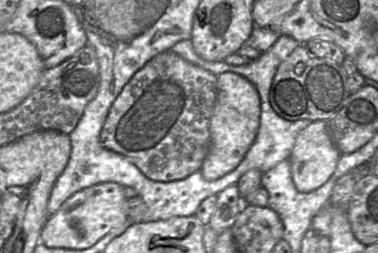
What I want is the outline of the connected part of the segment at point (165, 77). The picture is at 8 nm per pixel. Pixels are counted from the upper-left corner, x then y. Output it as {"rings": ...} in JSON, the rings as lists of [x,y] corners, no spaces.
{"rings":[[[171,50],[147,62],[113,102],[100,133],[101,145],[125,156],[147,178],[158,182],[184,179],[201,169],[210,146],[209,123],[217,98],[218,76]]]}

